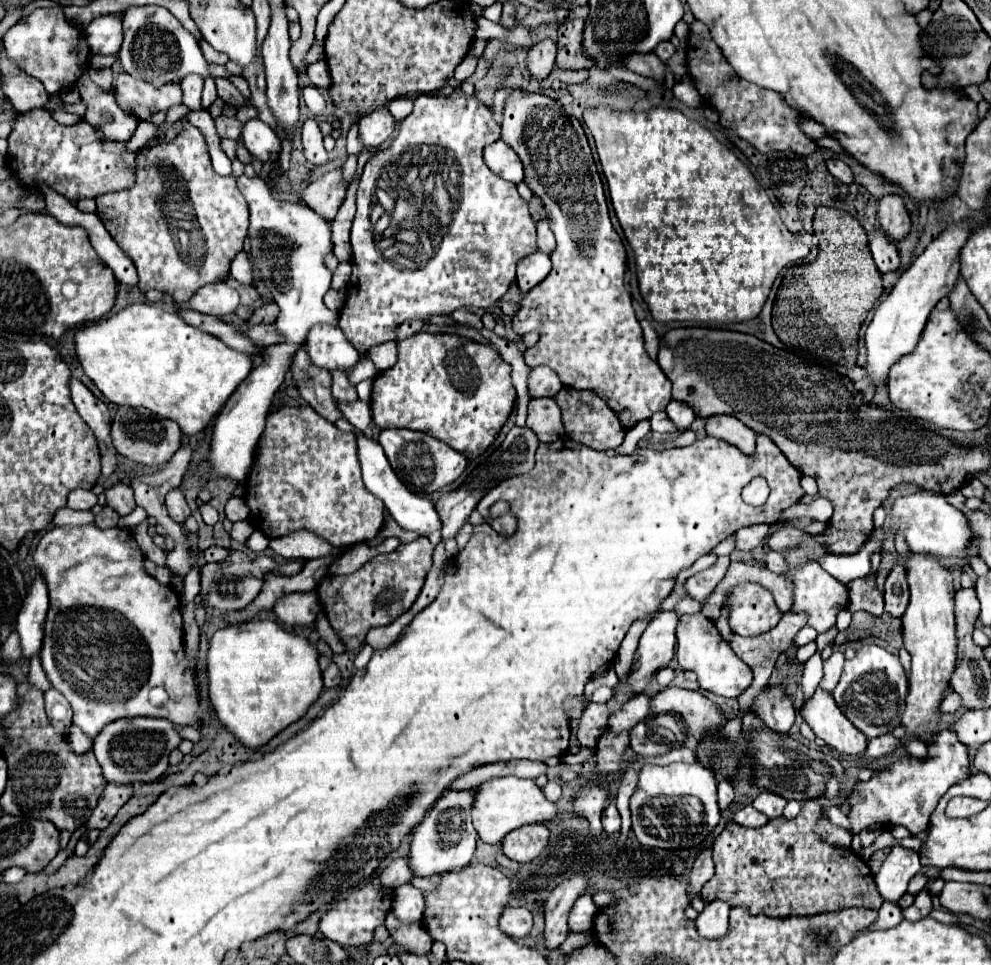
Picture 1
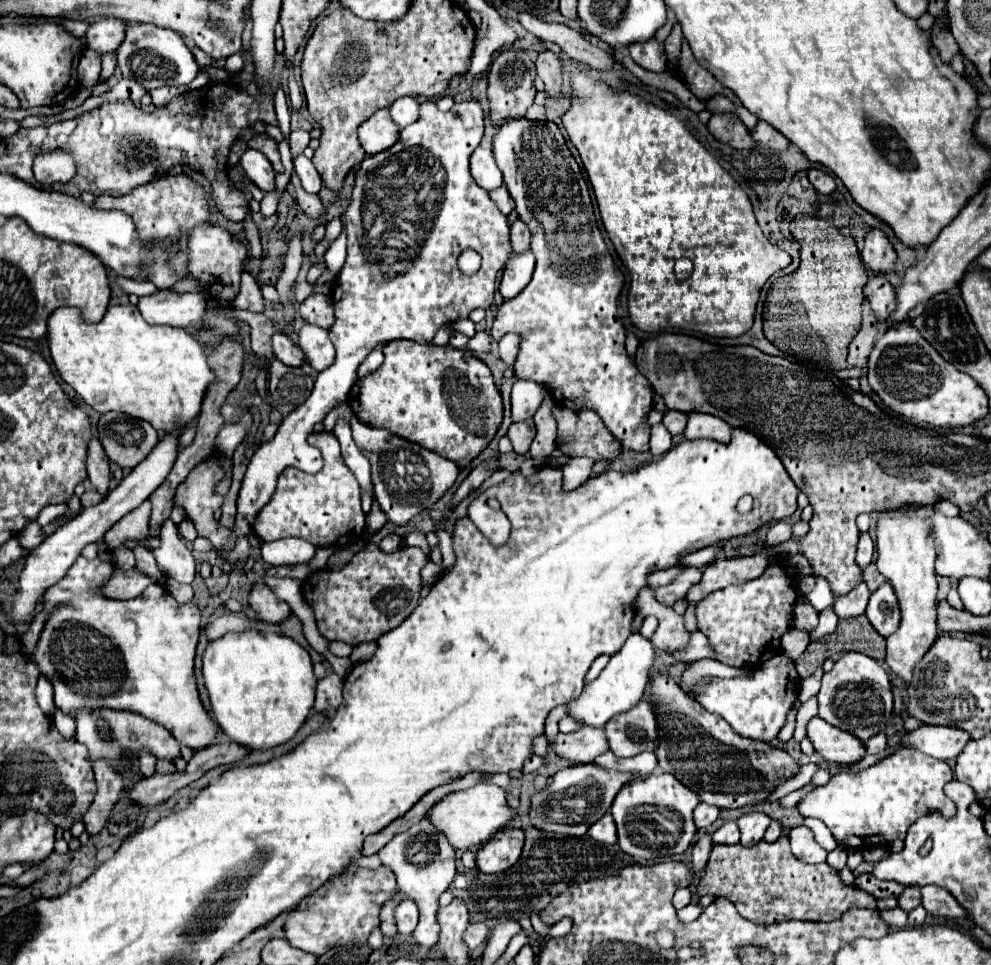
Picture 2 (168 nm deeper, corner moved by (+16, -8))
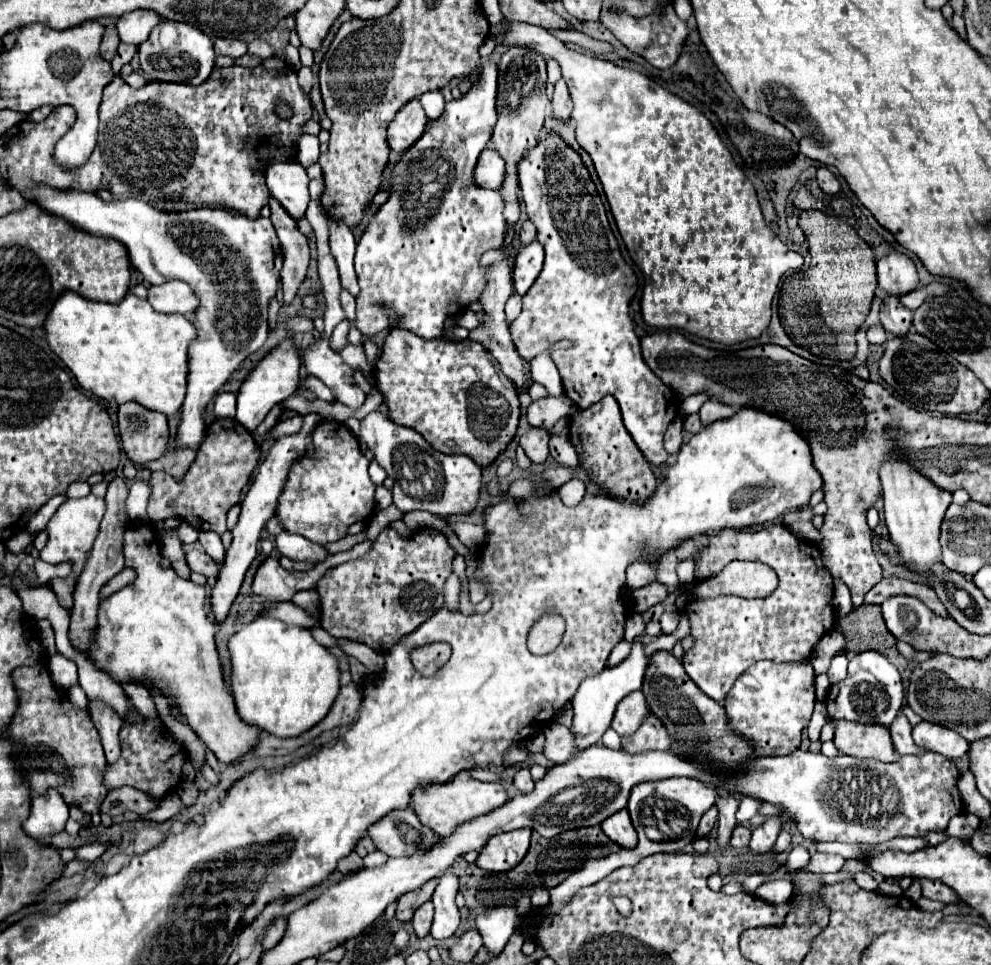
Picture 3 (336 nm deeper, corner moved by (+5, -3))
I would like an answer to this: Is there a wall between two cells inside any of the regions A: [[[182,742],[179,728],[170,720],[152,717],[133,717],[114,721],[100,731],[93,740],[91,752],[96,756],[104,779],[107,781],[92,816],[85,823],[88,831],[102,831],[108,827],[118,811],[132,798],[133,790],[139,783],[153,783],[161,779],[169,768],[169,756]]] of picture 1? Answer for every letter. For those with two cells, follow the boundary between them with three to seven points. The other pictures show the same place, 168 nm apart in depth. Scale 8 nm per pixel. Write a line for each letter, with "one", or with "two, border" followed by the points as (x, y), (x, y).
A: two, border (107, 784), (132, 784), (134, 786)

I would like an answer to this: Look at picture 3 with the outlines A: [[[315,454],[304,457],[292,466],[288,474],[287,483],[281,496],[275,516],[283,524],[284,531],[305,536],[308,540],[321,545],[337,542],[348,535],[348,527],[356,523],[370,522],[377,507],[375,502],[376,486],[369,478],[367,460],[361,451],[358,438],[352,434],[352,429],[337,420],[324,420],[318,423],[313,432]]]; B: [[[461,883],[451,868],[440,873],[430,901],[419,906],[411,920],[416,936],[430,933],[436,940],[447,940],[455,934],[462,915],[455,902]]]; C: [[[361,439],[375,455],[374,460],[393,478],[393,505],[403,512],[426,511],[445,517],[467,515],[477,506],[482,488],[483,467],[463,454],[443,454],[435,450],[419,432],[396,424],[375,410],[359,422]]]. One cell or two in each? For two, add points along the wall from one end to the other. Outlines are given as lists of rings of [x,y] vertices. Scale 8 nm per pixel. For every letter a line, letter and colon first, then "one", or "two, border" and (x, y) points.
A: one
B: two, border (431, 900), (433, 904), (433, 917), (429, 928), (430, 932)
C: one

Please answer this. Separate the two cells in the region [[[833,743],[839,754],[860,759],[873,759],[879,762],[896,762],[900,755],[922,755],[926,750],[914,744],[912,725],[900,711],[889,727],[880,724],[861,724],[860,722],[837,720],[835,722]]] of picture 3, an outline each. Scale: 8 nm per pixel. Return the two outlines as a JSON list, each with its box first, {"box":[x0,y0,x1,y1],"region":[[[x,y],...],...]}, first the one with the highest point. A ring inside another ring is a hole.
[{"box":[889,711,926,755],"region":[[[900,711],[889,725],[891,741],[898,755],[922,755],[926,750],[914,744],[912,740],[912,725],[905,714]]]},{"box":[833,720,900,762],"region":[[[837,720],[833,743],[839,754],[879,762],[896,762],[900,755],[891,741],[889,727]]]}]

